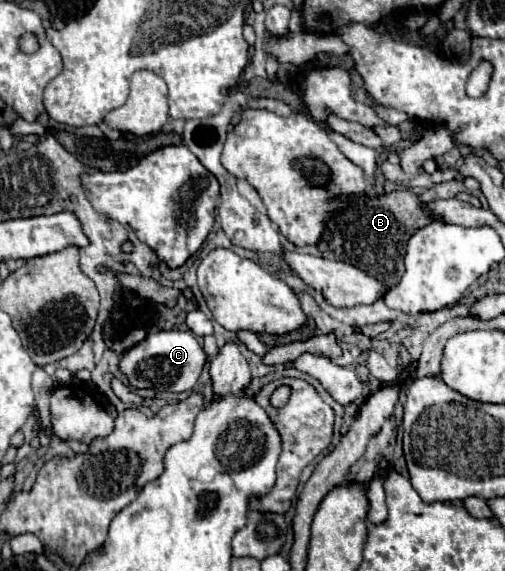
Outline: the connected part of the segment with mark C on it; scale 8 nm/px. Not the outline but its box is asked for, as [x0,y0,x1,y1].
[121,331,207,393]

